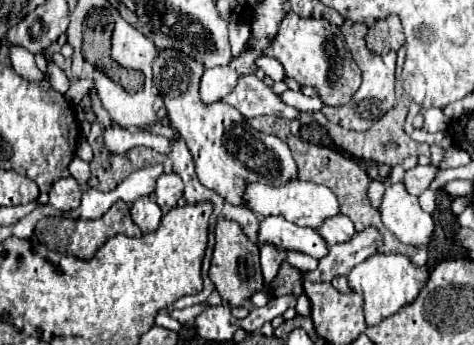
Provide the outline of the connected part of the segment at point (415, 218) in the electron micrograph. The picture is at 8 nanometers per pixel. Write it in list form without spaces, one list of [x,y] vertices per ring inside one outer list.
[[[402,183],[388,185],[382,205],[384,227],[404,245],[422,247],[428,245],[434,233],[434,219],[430,213],[422,211],[418,197],[410,195]]]

